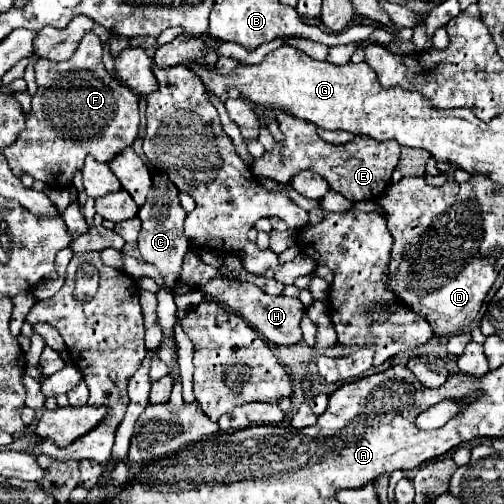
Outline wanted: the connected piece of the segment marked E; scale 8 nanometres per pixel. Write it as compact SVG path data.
M288 114L278 116L278 128L284 134L284 140L276 142L276 146L270 152L266 150L260 158L254 158L252 172L258 178L290 182L290 178L296 172L312 170L312 172L320 174L324 180L328 180L330 188L340 192L350 202L380 198L380 194L390 184L390 176L400 158L400 144L396 144L396 140L376 142L372 138L360 136L352 142L346 142L344 146L328 144L316 134L316 126L302 122L296 116L288 116Z

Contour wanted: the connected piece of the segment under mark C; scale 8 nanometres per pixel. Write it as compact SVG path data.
M162 172L152 174L152 190L148 192L144 208L138 210L138 218L142 220L142 230L138 236L138 248L142 254L142 260L148 264L154 264L166 284L176 284L176 272L180 272L180 264L184 258L184 252L190 250L188 238L182 232L186 210L182 208L178 200L178 188L170 182L170 178Z

